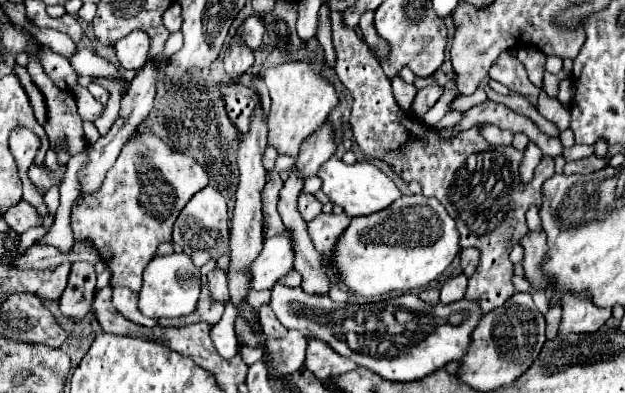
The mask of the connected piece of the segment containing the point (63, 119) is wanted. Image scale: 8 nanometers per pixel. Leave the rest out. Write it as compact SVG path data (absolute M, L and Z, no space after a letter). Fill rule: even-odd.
M30 55L28 71L34 79L34 83L42 89L48 105L48 123L46 123L46 133L50 137L52 149L56 149L56 143L66 139L70 147L70 155L78 153L86 145L86 137L82 131L82 119L76 113L76 101L70 91L58 89L52 79L42 71L40 63Z

